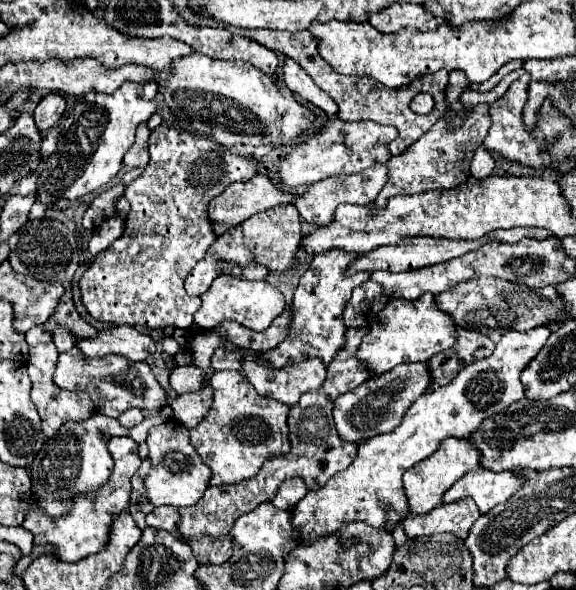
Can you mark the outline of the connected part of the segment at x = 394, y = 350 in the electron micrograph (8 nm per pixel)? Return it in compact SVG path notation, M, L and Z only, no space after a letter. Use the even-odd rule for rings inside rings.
M424 293L414 301L392 299L384 313L378 313L370 325L370 331L364 335L356 357L366 365L372 377L382 375L394 369L400 363L428 361L432 355L450 349L456 343L456 327L452 327L452 317L440 313L438 305L432 301L432 295Z

